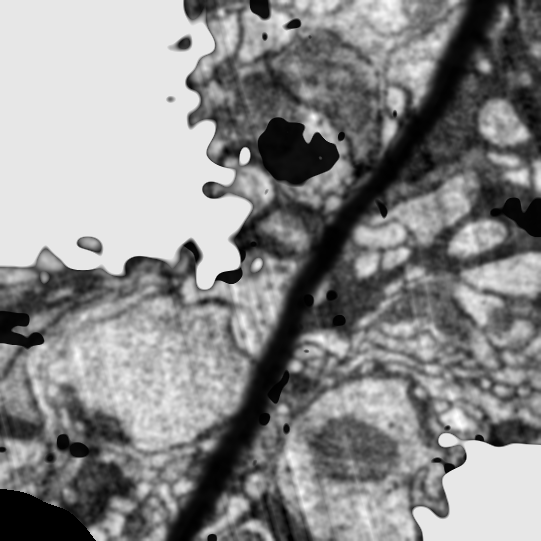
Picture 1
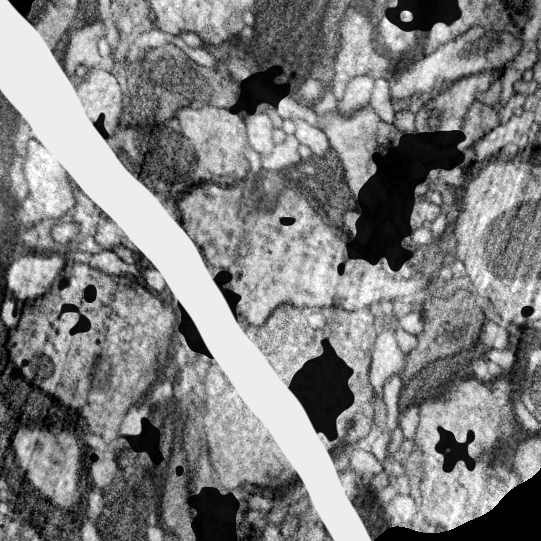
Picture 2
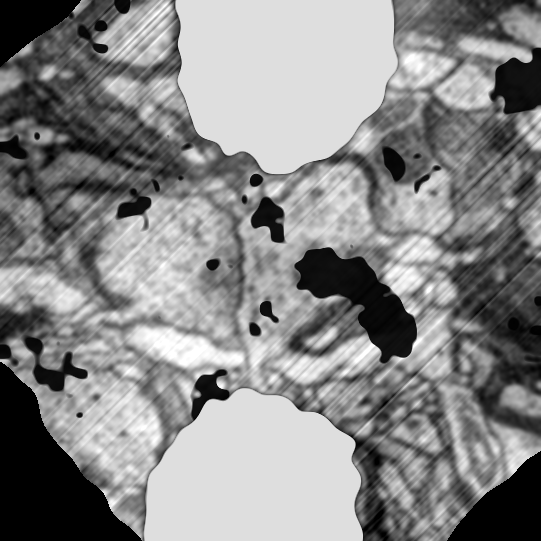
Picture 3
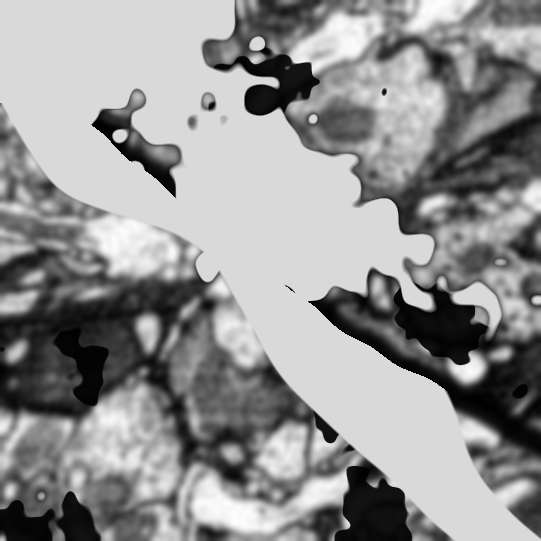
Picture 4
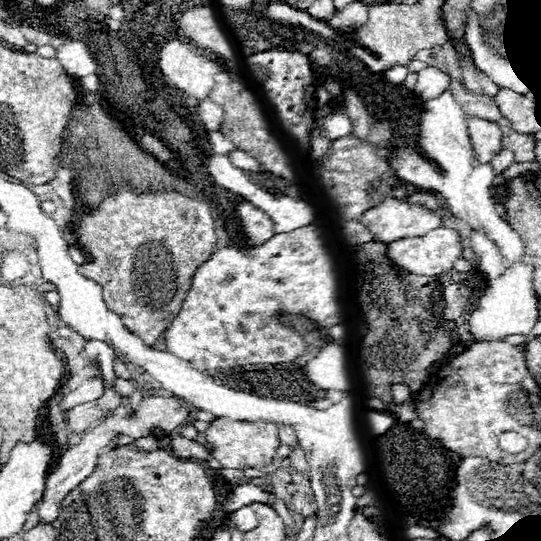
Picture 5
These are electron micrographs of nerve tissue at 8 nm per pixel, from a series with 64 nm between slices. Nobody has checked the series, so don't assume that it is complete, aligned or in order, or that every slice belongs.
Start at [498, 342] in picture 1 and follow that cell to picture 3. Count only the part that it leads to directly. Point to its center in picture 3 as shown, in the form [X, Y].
[426, 346]

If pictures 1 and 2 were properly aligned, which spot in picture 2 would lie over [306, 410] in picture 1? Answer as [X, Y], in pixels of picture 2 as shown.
[467, 252]

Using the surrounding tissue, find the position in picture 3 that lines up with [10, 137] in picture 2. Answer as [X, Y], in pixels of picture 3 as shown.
[465, 37]

